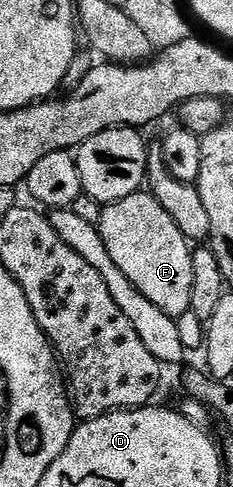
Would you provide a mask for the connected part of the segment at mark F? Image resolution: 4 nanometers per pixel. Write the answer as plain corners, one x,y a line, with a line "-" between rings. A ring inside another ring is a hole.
141,191
103,206
98,228
119,270
155,307
160,307
172,318
191,310
193,250
188,238
178,231
178,223
170,219
166,207
162,207
151,192

